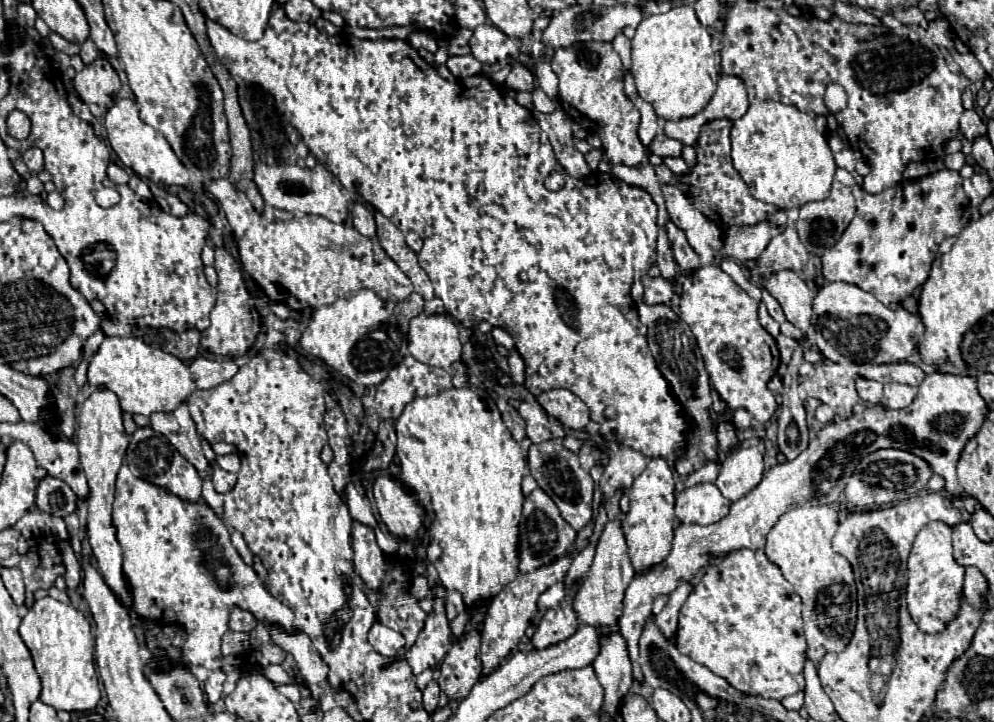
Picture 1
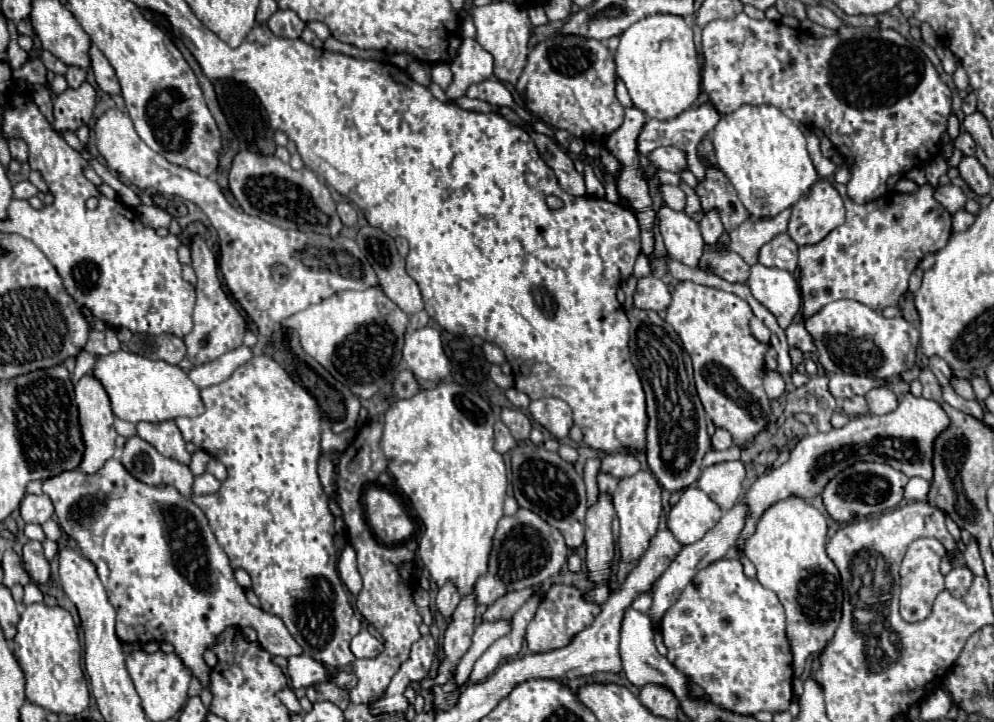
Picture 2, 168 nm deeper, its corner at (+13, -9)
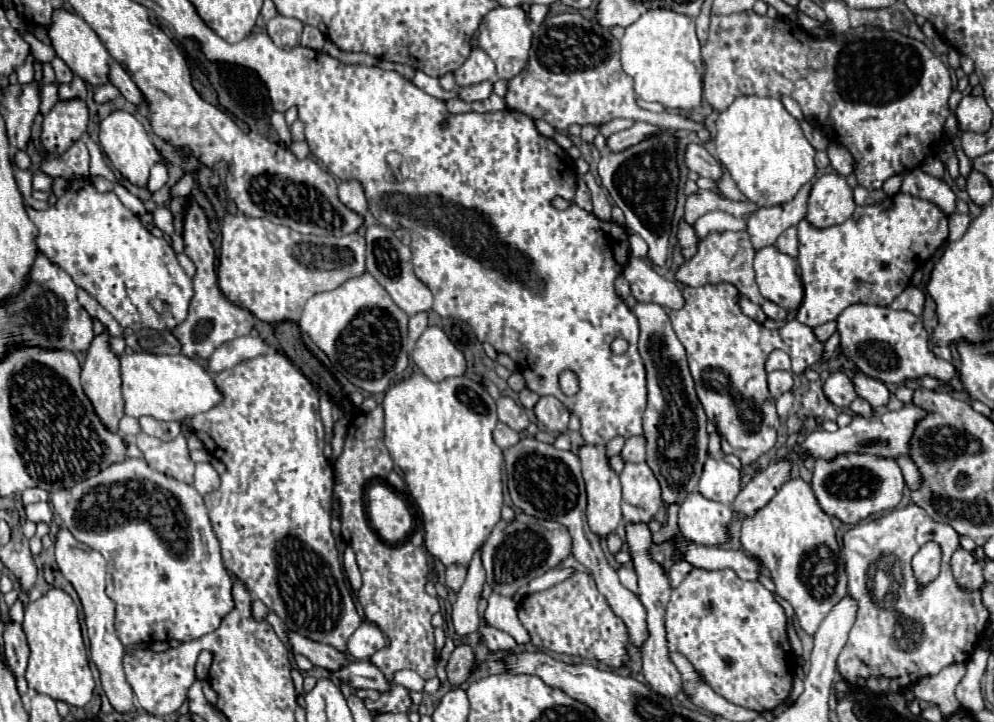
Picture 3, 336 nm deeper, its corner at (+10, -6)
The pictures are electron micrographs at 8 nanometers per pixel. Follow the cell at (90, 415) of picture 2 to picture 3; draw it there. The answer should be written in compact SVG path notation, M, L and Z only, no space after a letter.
M107 329L101 335L95 335L95 339L87 351L87 359L85 359L83 371L81 371L81 385L85 389L85 395L91 399L95 413L101 417L101 421L107 425L107 429L117 431L117 423L125 415L123 397L121 397L121 365L119 365L119 357L109 349Z

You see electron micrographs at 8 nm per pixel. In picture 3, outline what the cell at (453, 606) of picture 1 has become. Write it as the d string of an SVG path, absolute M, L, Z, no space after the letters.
M449 565L447 567L447 587L451 591L459 591L463 581L467 575L467 567L465 565Z

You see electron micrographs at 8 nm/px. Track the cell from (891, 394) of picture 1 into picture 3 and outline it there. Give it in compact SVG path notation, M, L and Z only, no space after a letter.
M855 369L855 375L853 375L851 381L853 381L853 385L855 385L855 393L857 393L861 399L869 401L869 403L873 405L873 409L877 409L877 407L881 407L881 405L887 405L891 393L889 393L889 389L885 387L885 383L881 383L881 381L877 381L877 379L873 379L873 377L857 371L857 369Z

